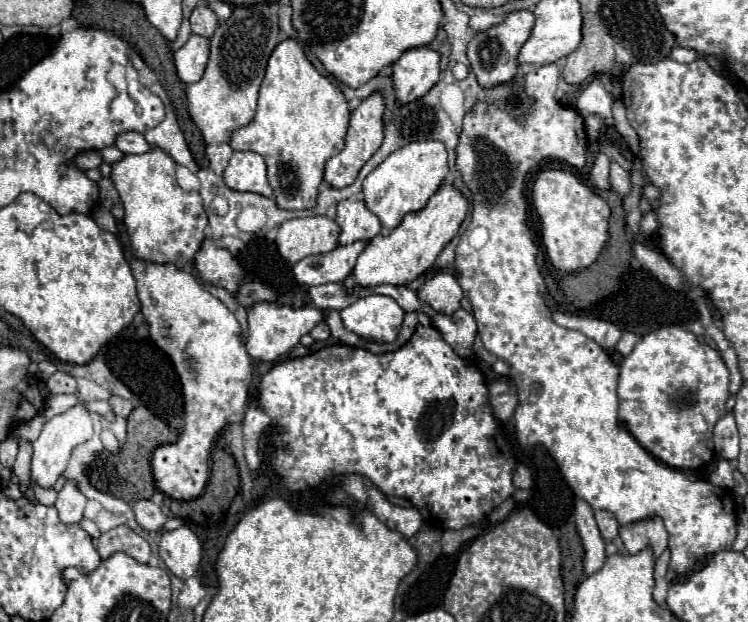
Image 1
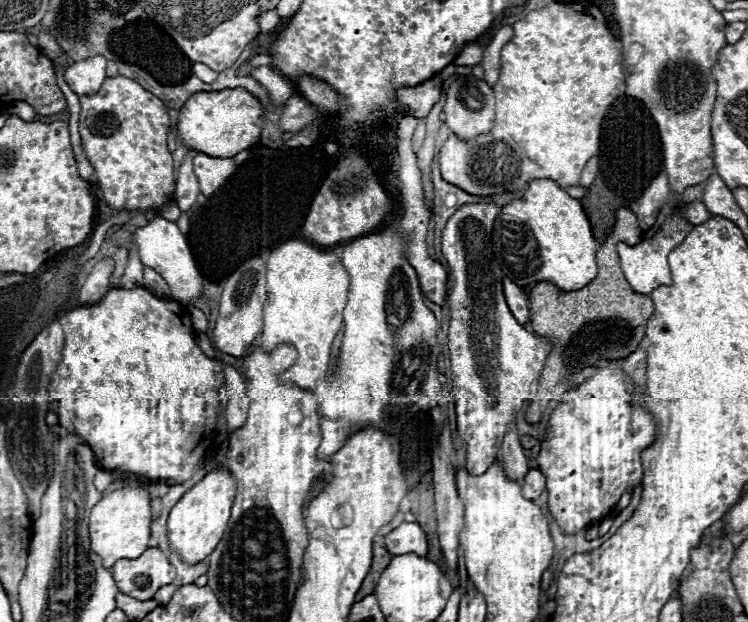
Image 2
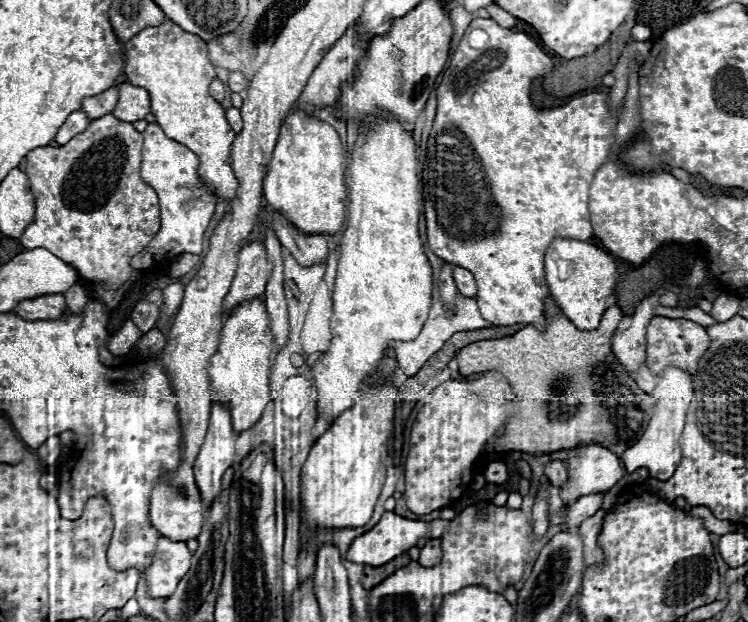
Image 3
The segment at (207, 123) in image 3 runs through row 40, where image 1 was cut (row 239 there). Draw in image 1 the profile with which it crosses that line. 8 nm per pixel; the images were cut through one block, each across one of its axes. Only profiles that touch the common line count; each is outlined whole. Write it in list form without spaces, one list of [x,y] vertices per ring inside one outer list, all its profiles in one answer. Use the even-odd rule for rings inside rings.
[[[152,148],[146,154],[126,154],[118,164],[112,166],[112,176],[110,180],[114,182],[122,204],[124,204],[124,226],[128,234],[128,246],[132,254],[138,260],[146,262],[156,262],[156,264],[174,264],[180,270],[190,268],[194,262],[194,254],[200,250],[206,228],[208,228],[208,216],[202,206],[202,198],[198,192],[184,192],[178,182],[176,182],[176,170],[174,170],[174,160],[162,150],[162,148]]]

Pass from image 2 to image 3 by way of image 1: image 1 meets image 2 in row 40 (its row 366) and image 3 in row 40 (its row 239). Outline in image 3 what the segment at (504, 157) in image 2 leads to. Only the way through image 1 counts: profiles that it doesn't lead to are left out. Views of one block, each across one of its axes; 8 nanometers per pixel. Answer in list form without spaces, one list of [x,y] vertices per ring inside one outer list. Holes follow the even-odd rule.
[[[474,18],[468,26],[464,38],[460,40],[456,52],[452,54],[450,66],[444,72],[444,78],[440,86],[436,88],[438,94],[438,114],[434,120],[434,128],[428,138],[428,152],[424,162],[424,214],[426,214],[426,234],[428,234],[428,246],[430,250],[440,256],[444,262],[454,266],[464,266],[470,270],[476,278],[478,292],[476,302],[478,310],[484,320],[488,320],[494,326],[512,326],[512,324],[532,324],[536,328],[542,328],[546,324],[544,318],[544,298],[548,296],[548,282],[546,282],[546,270],[544,270],[544,256],[552,240],[556,238],[568,238],[568,240],[580,240],[588,242],[592,238],[592,226],[590,226],[590,212],[588,212],[588,200],[590,200],[590,184],[600,166],[608,162],[610,148],[614,144],[614,128],[620,120],[618,112],[612,112],[606,104],[606,94],[584,94],[568,102],[566,106],[560,106],[556,110],[530,110],[530,84],[536,78],[546,76],[554,70],[552,58],[526,34],[512,32],[508,28],[498,26],[490,18]],[[472,30],[484,30],[486,32],[486,44],[480,48],[470,46],[470,34]]]

